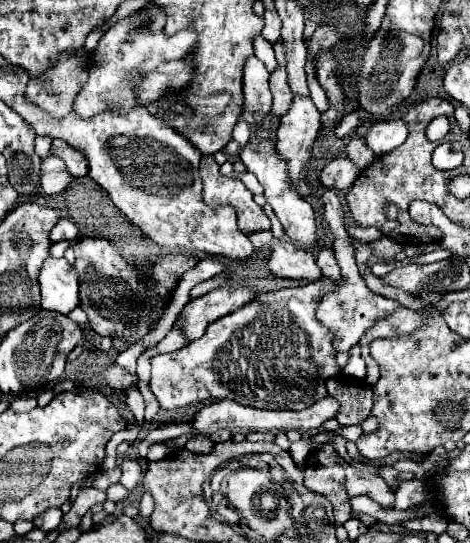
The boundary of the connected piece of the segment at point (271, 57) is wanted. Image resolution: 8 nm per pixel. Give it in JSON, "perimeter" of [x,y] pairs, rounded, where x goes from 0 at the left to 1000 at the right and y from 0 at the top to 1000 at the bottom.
{"perimeter":[[[555,64],[543,72],[538,87],[543,87],[543,105],[551,105],[551,109],[564,116],[564,123],[568,123],[572,131],[585,131],[585,127],[594,123],[589,109],[585,109],[585,94],[581,94],[581,87],[577,87]]]}

